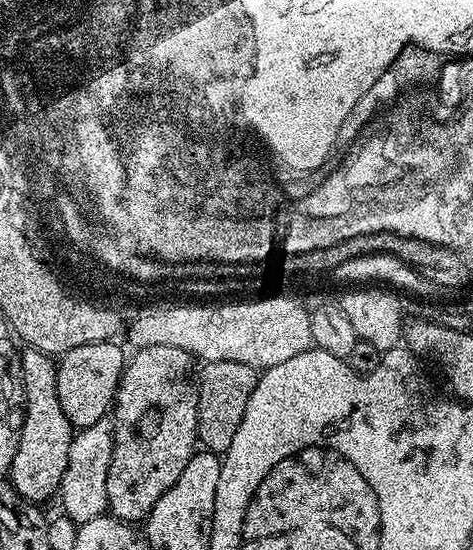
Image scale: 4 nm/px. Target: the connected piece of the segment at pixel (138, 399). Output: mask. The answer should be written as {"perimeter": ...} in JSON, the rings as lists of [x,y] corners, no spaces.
{"perimeter":[[[151,346],[140,349],[136,355],[134,360],[132,357],[126,363],[125,373],[117,387],[115,407],[111,412],[113,453],[107,472],[108,511],[126,522],[141,522],[151,514],[155,502],[175,486],[179,474],[183,474],[183,466],[187,466],[199,444],[194,357],[175,346]]]}

